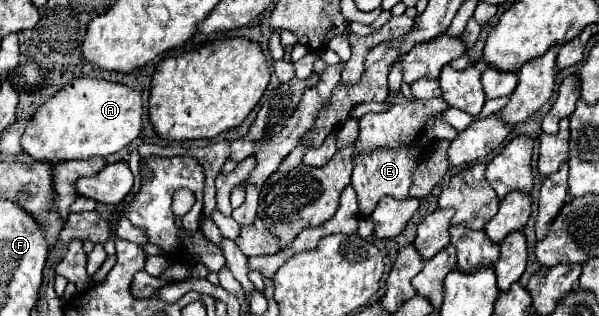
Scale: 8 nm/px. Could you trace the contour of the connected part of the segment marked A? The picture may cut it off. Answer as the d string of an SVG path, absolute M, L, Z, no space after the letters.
M73 79L57 95L47 99L21 135L23 151L41 163L107 157L127 147L141 133L141 95L121 83L101 79Z

